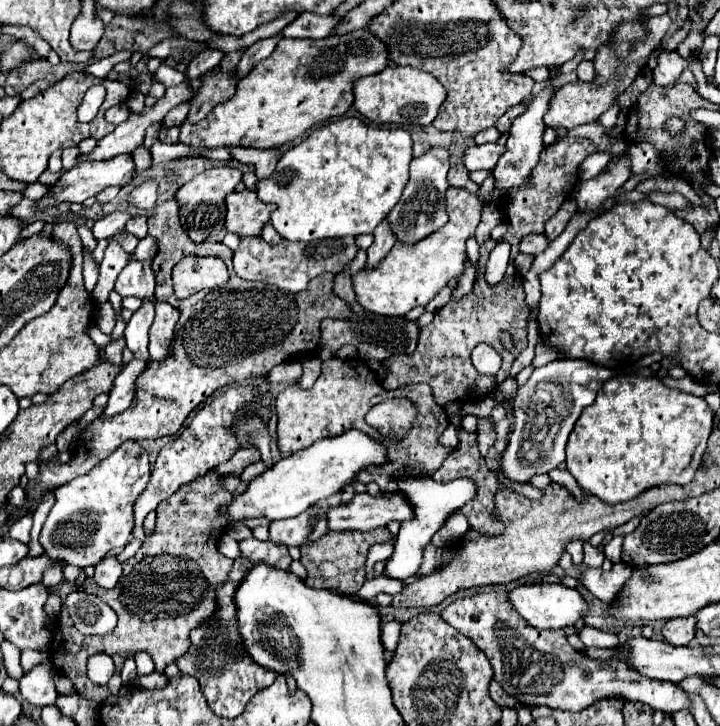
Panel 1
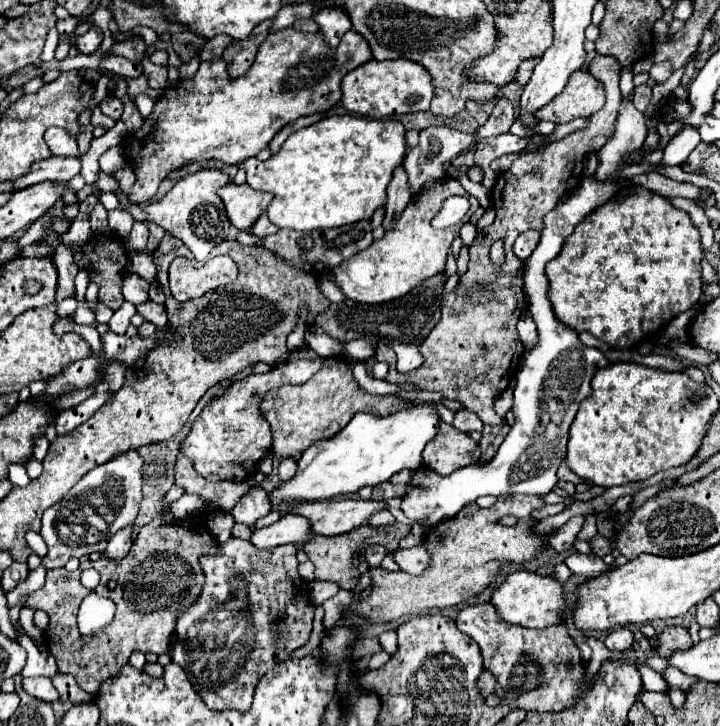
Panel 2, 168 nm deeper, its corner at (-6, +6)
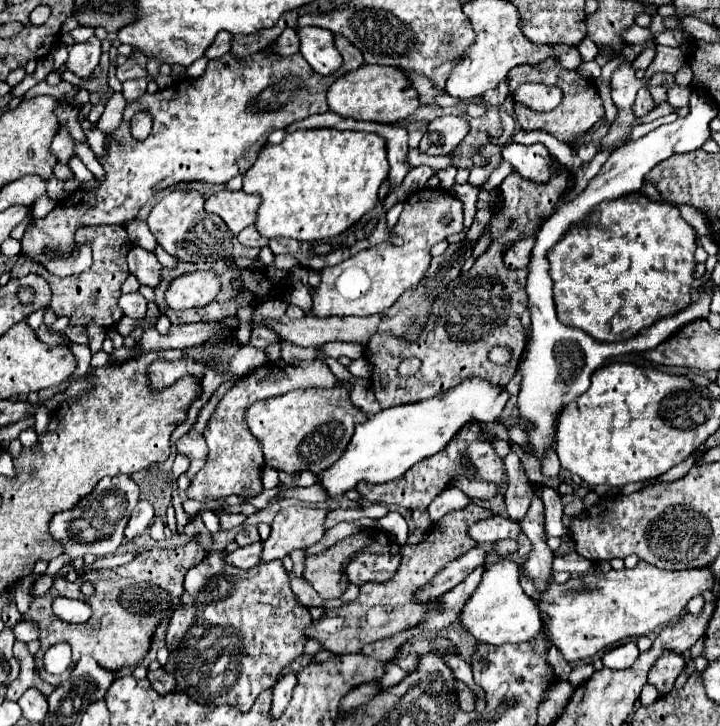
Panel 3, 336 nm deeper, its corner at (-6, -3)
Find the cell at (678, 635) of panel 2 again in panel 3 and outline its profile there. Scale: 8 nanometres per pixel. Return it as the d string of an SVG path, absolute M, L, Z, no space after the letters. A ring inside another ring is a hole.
M666 651L666 655L660 655L654 663L654 669L650 669L648 683L652 683L660 695L666 695L672 691L676 677L684 669L686 661L684 655L678 655L676 651Z

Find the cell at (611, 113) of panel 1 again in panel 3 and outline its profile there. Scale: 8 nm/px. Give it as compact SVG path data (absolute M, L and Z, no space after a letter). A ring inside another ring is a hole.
M510 143L502 147L502 157L526 179L530 181L544 181L550 177L550 153L542 143L536 145L518 145Z

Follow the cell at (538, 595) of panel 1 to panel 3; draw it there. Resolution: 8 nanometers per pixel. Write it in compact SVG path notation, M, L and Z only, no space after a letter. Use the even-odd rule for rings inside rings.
M498 561L486 567L478 589L462 609L462 625L474 635L476 641L492 643L492 645L522 643L542 633L542 617L540 617L538 601L530 599L522 591L516 563Z

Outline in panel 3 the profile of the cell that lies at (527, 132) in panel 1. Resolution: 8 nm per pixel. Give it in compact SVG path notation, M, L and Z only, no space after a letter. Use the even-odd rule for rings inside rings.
M584 61L580 63L580 67L576 69L580 75L588 75L588 79L596 79L600 75L600 65L596 61Z

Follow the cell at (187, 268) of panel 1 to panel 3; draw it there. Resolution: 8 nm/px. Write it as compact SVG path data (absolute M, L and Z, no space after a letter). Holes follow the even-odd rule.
M194 271L176 277L168 291L166 303L170 309L206 307L222 289L222 283L214 271Z

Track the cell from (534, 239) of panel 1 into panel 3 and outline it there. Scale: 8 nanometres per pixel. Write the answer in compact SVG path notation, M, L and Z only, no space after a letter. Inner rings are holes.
M528 237L528 239L522 239L522 241L514 243L514 245L504 253L504 263L506 263L510 269L528 267L532 247L534 247L534 237Z

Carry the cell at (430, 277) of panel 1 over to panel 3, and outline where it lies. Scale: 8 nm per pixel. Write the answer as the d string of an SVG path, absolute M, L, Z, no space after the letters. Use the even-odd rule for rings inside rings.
M420 189L412 193L404 201L404 211L392 229L392 235L402 237L402 245L396 247L392 243L380 243L366 251L360 251L358 255L352 255L348 261L342 261L340 265L328 267L322 271L322 283L314 291L314 315L374 315L390 309L398 297L418 285L422 277L426 275L430 267L430 249L444 241L446 237L462 231L462 201L452 197L448 191L442 189ZM444 213L452 213L452 225L440 227L440 217Z

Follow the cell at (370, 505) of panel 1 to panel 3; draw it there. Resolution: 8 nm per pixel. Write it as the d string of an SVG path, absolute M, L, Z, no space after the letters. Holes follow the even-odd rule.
M286 507L280 509L272 521L272 533L264 541L262 561L274 561L288 555L292 549L304 549L318 543L324 535L324 521L328 509Z

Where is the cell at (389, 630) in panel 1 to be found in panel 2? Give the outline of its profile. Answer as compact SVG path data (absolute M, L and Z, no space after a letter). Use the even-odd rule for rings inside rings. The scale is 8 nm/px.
M394 630L382 632L378 640L380 640L380 646L382 646L390 656L394 656L394 652L396 652L396 632L394 632Z

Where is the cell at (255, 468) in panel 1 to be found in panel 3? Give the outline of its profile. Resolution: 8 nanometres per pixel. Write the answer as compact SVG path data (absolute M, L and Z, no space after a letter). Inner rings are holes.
M220 513L220 525L222 529L234 529L238 527L240 523L244 523L244 515L226 515L226 513Z

